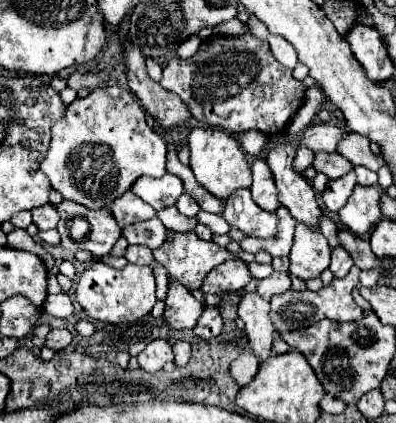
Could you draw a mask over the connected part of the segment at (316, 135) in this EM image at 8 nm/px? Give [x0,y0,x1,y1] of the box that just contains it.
[300,124,348,152]

